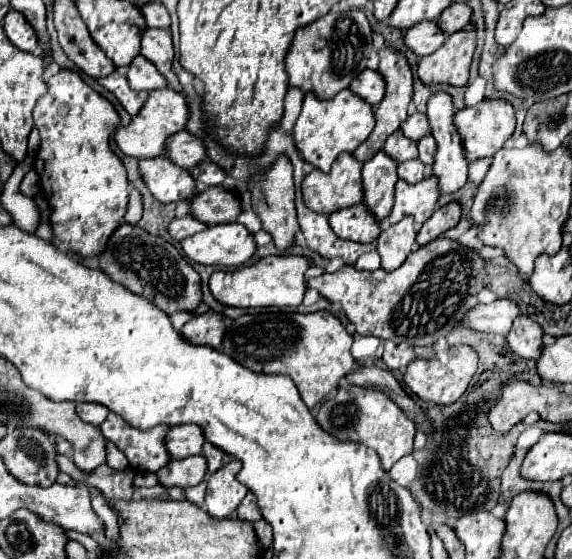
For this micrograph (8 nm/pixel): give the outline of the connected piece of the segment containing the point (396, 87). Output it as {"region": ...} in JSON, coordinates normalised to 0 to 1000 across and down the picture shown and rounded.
{"region":[[[671,79],[671,82],[661,89],[661,104],[664,104],[661,125],[668,129],[668,136],[671,136],[671,143],[675,143],[675,168],[671,168],[668,182],[661,186],[661,193],[657,193],[657,200],[654,200],[657,225],[654,225],[647,247],[643,247],[633,261],[626,261],[626,268],[619,272],[619,279],[622,279],[629,290],[643,286],[650,275],[657,275],[661,268],[668,268],[671,250],[675,250],[689,233],[696,233],[696,229],[703,225],[703,218],[713,211],[710,200],[713,200],[713,186],[717,186],[717,179],[720,179],[720,125],[717,125],[713,107],[710,107],[689,82],[682,82],[682,79]]]}

